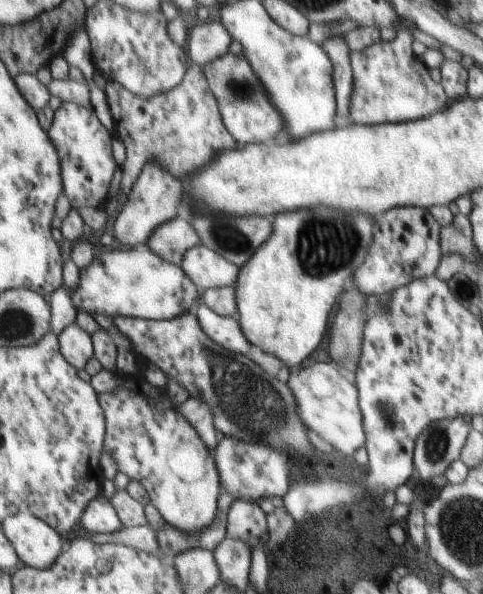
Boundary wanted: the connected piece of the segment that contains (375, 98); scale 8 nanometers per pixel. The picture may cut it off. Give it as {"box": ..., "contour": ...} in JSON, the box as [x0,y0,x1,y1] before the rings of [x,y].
{"box":[347,31,448,126],"contour":[[[397,31],[392,41],[378,41],[361,52],[349,51],[352,87],[349,95],[347,122],[365,126],[417,120],[443,110],[448,97],[435,83],[424,65],[410,51],[412,36]]]}

